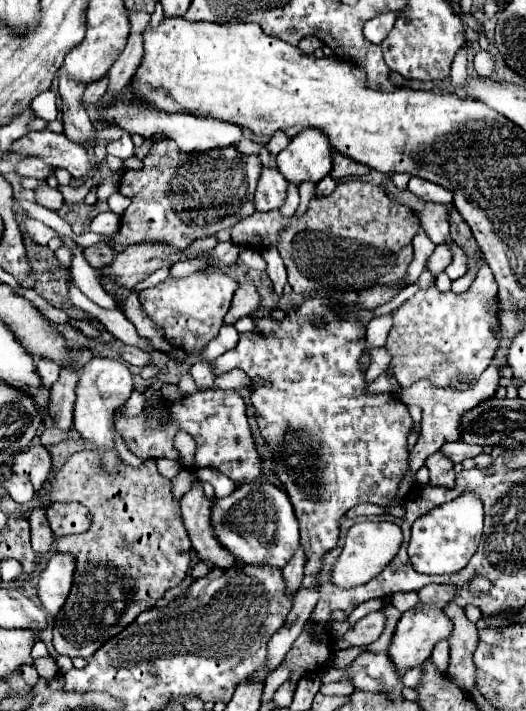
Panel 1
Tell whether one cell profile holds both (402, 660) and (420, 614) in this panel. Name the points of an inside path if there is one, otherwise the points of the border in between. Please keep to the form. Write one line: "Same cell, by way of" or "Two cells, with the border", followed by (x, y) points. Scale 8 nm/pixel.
Same cell, by way of (410, 638)

